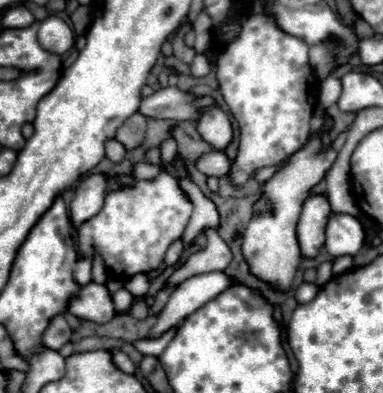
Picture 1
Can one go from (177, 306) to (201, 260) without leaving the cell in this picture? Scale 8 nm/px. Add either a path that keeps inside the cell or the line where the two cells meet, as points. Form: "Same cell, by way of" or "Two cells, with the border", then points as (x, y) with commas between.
Two cells, with the border (169, 292), (173, 290), (173, 288), (178, 287), (180, 283), (186, 281), (186, 279), (194, 277), (194, 275), (214, 273), (214, 271), (224, 272)

